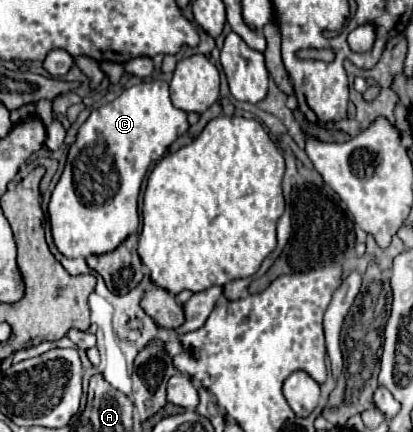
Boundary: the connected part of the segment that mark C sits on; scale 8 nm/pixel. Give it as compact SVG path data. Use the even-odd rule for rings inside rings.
M166 81L134 85L112 103L92 111L68 151L64 173L48 205L58 251L70 259L108 253L134 233L138 229L138 195L144 175L166 153L168 145L186 131L186 113L172 105ZM106 145L114 159L106 161Z

